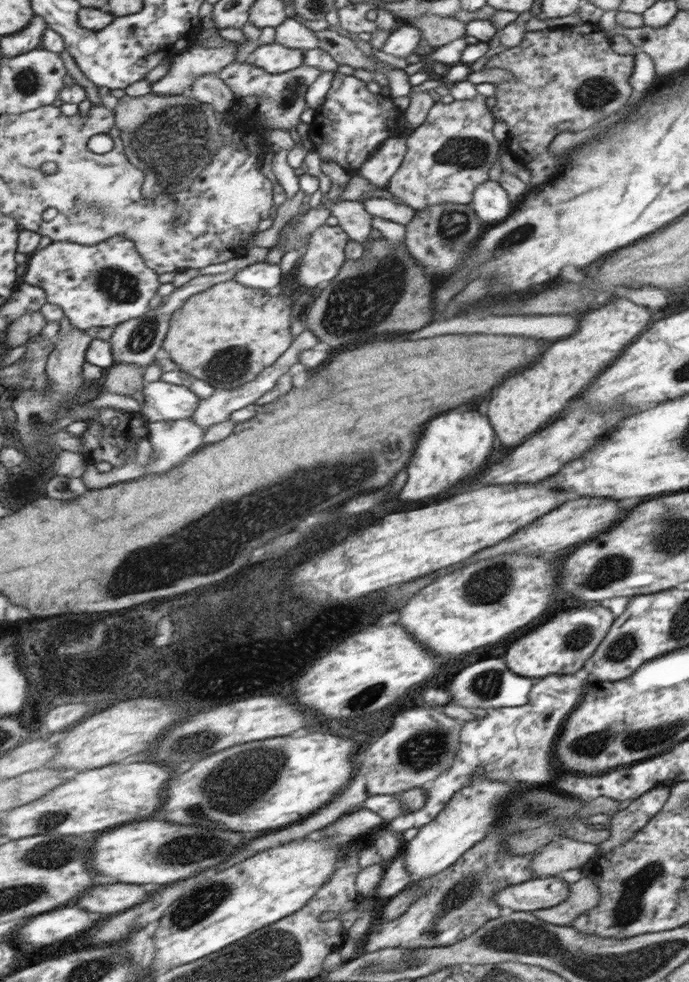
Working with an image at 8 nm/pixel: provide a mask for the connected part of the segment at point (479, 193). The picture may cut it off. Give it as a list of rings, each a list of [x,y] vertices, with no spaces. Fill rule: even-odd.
[[[485,180],[475,188],[471,206],[484,226],[505,220],[513,211],[505,190],[499,182],[491,180]]]

